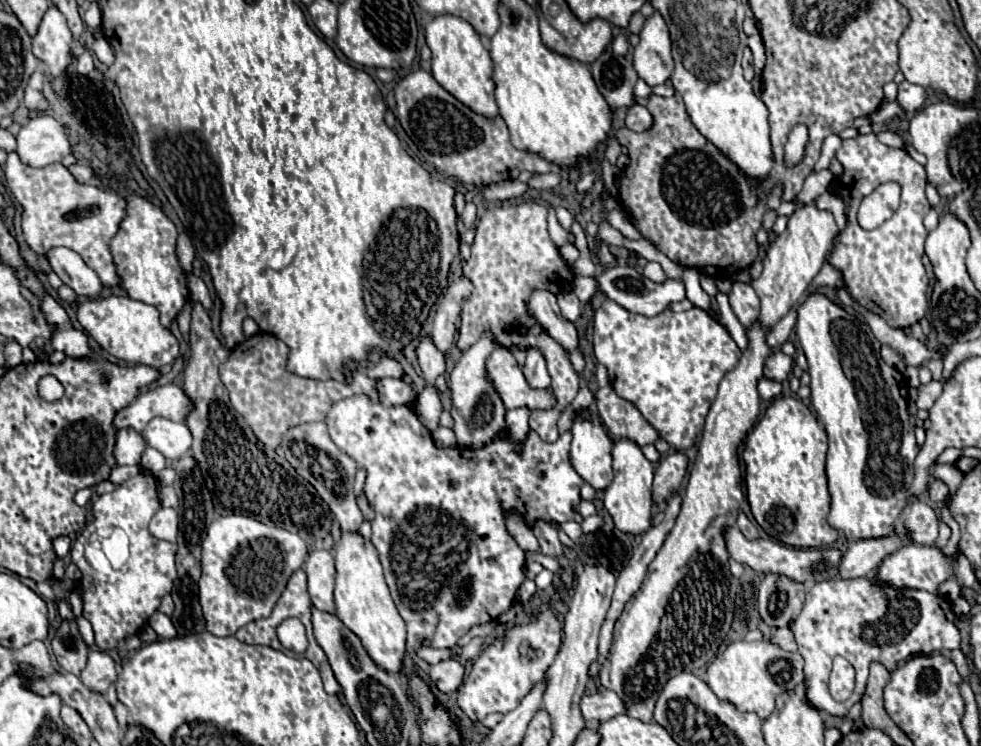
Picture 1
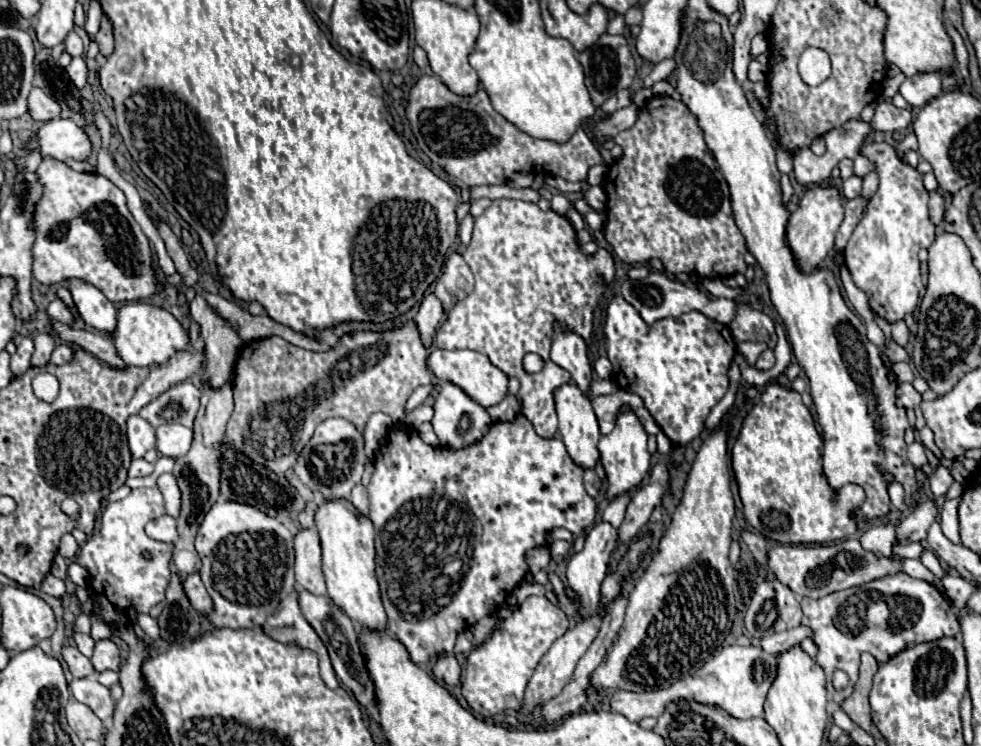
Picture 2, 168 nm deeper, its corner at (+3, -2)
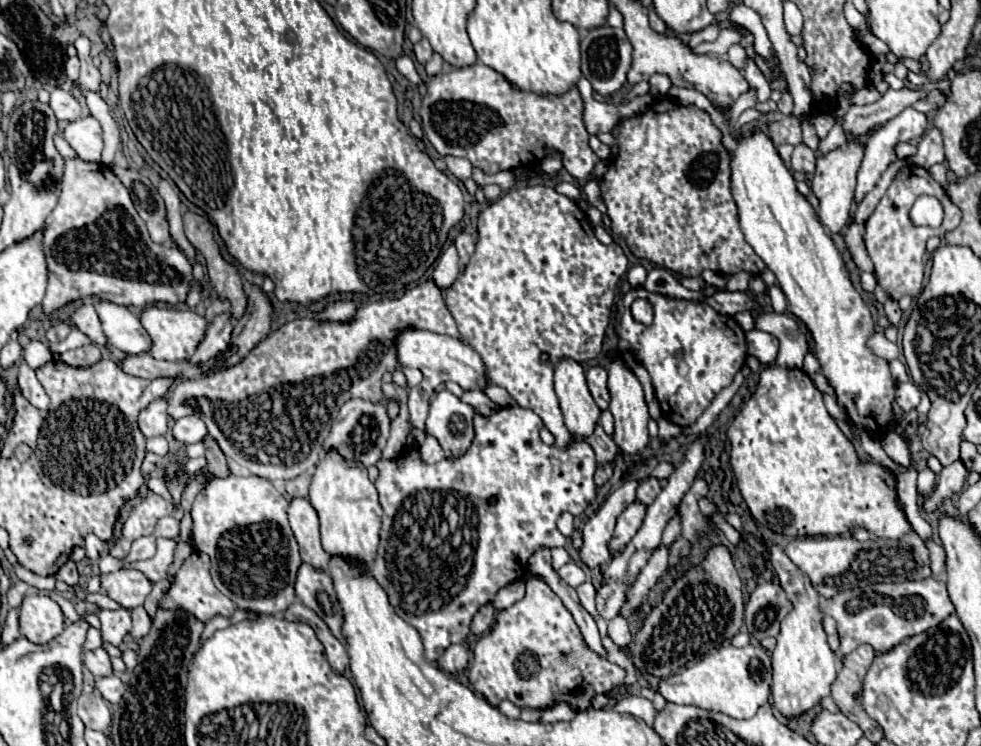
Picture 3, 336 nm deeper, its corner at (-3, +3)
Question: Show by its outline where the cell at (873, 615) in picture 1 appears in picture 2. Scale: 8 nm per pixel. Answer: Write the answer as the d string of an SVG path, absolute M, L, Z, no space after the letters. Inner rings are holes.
M906 573L888 575L820 599L802 599L802 613L802 625L814 629L814 641L818 645L816 663L820 663L826 671L826 687L836 703L842 703L852 693L858 679L860 653L868 651L876 659L890 659L908 645L936 641L946 635L956 635L958 631L954 625L956 615L952 613L942 591L928 581L914 579ZM834 669L842 669L848 675L848 687L842 691L836 691L832 685Z

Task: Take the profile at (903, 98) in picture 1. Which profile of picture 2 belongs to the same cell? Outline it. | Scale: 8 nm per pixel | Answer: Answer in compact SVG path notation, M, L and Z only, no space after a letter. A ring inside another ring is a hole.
M932 71L908 77L900 85L900 93L912 107L922 107L942 93L942 73Z

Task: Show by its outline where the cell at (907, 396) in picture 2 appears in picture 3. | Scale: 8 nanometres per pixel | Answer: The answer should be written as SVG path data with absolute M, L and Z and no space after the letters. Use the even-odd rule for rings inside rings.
M900 382L896 386L896 404L904 412L910 412L920 404L920 388L914 382Z

